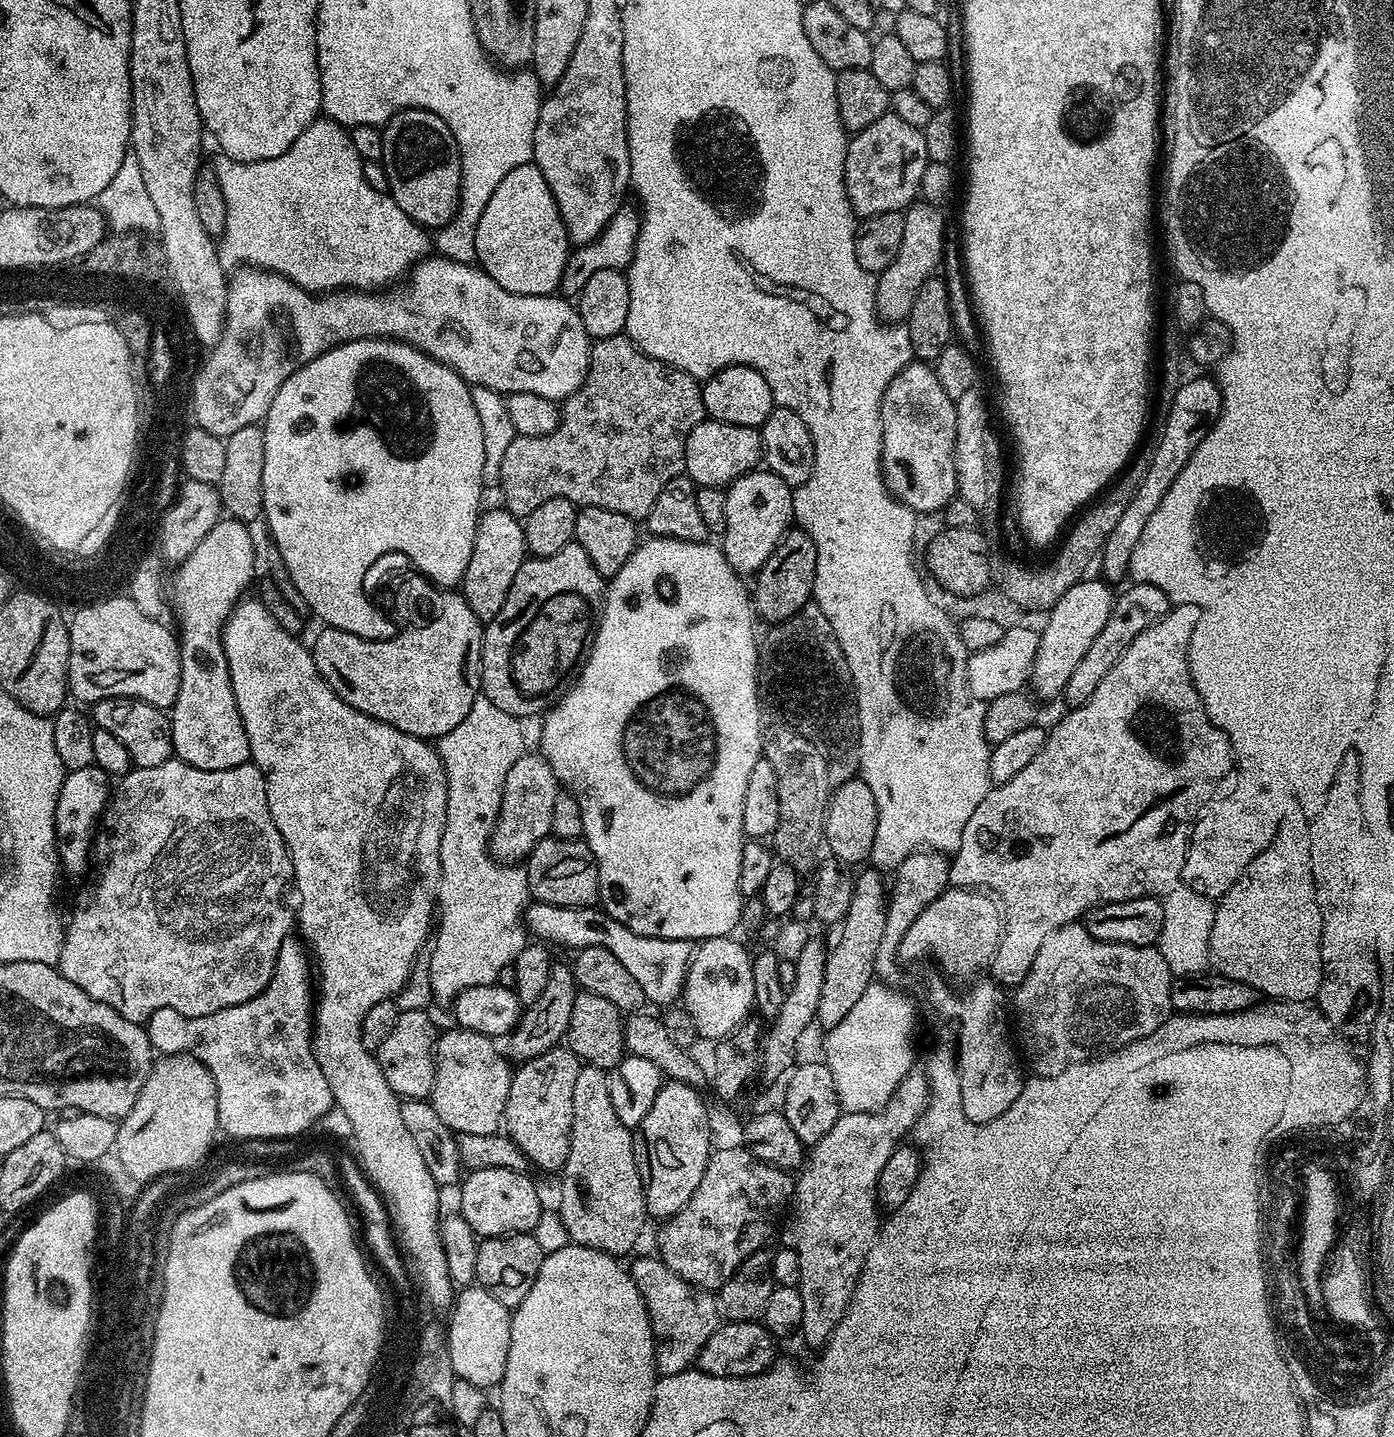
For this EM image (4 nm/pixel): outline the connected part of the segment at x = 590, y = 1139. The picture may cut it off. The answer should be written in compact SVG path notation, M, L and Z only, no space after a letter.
M591 1066L581 1067L578 1078L574 1078L574 1118L572 1119L572 1133L570 1134L570 1154L566 1158L562 1169L564 1181L560 1184L560 1220L564 1223L564 1228L568 1231L567 1239L573 1244L581 1244L594 1250L609 1252L617 1258L623 1257L623 1252L628 1252L640 1240L640 1235L644 1232L644 1220L646 1221L646 1209L644 1206L644 1182L645 1177L638 1170L636 1165L636 1155L634 1154L633 1129L627 1128L618 1118L618 1113L614 1110L614 1102L610 1102L610 1086L608 1085L608 1072L602 1068Z

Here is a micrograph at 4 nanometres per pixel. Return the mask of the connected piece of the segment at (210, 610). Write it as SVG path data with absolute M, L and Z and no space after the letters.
M222 518L210 530L210 534L206 534L206 538L202 538L202 542L198 542L196 549L186 557L185 560L179 561L175 565L176 577L172 580L172 592L170 588L170 604L176 607L176 620L180 623L178 627L178 639L180 642L180 685L178 686L178 698L172 704L170 709L170 719L172 721L172 751L175 759L186 762L190 766L194 766L198 770L230 770L234 766L242 766L249 763L252 759L252 751L250 750L250 742L246 738L246 730L242 726L242 714L238 714L238 702L234 702L234 690L230 686L230 670L226 662L226 654L224 653L224 624L228 620L228 616L232 613L232 607L242 599L244 592L248 588L248 583L252 580L252 575L256 572L256 560L258 564L258 548L252 545L252 536L248 533L249 525L242 520L234 520L231 518Z

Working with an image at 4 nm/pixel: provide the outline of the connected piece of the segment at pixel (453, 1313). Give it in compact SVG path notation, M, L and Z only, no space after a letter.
M464 1286L455 1293L448 1318L448 1348L452 1371L474 1386L492 1390L506 1374L506 1354L510 1354L512 1312L485 1288Z

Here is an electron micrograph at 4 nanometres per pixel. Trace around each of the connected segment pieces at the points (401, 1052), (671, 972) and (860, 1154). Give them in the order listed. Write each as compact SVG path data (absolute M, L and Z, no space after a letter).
M401 1011L398 1022L394 1022L394 1030L378 1046L375 1058L380 1067L382 1078L390 1082L390 1090L404 1100L428 1100L434 1086L434 1070L436 1069L436 1041L438 1028L424 1012Z
M532 902L526 908L526 928L537 941L549 945L561 944L564 948L579 950L590 946L602 946L626 966L627 972L642 986L642 994L650 1005L672 1006L681 999L688 964L692 961L693 941L671 940L643 936L618 922L599 907L571 908Z
M913 1070L905 1076L896 1092L886 1102L886 1106L879 1112L844 1112L838 1122L830 1126L830 1134L825 1134L818 1143L811 1145L806 1163L799 1173L801 1176L795 1177L795 1193L790 1201L792 1217L788 1220L783 1243L792 1248L794 1254L798 1254L798 1287L802 1294L799 1335L804 1336L805 1342L813 1350L824 1347L848 1308L852 1292L856 1288L856 1280L882 1227L882 1212L876 1198L878 1174L882 1174L886 1158L890 1158L892 1151L903 1141L900 1139L915 1129L916 1120L928 1107L928 1093L928 1076L919 1070Z

